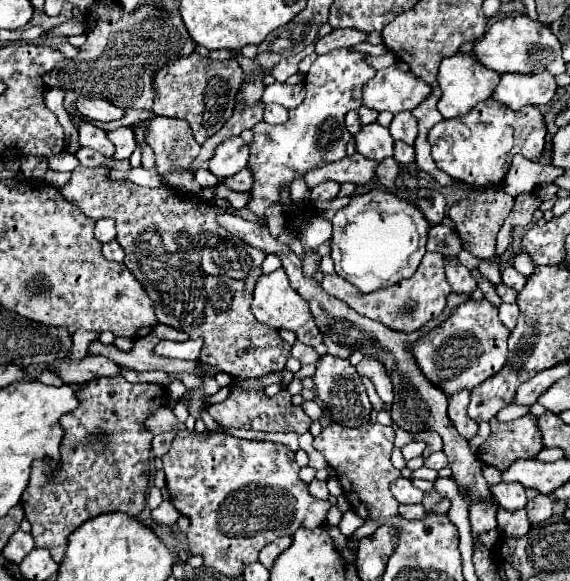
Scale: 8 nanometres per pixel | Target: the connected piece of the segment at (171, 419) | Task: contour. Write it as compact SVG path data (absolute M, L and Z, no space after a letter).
M161 406L159 410L155 410L155 412L143 422L143 426L145 426L149 432L153 432L153 434L163 434L163 432L171 432L171 430L187 430L185 424L179 422L179 420L175 418L175 414L173 414L169 408L165 408L165 406Z

